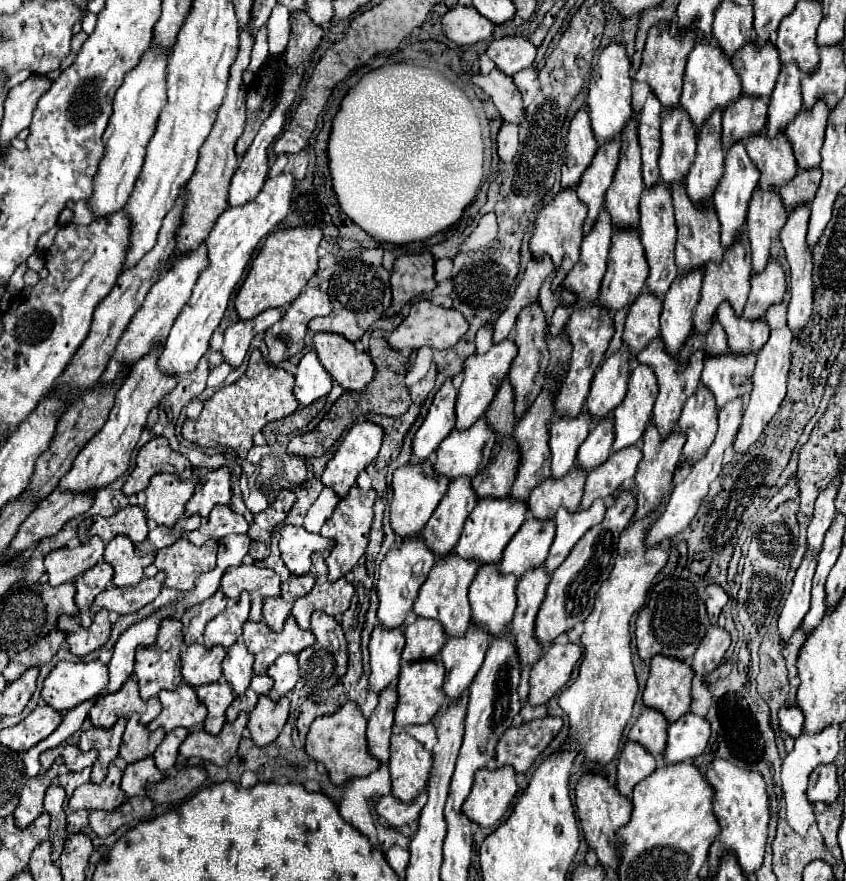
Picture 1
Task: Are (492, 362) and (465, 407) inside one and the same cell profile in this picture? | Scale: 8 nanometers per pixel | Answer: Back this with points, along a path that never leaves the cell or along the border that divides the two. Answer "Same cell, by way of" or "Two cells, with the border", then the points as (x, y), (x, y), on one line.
Same cell, by way of (480, 385)

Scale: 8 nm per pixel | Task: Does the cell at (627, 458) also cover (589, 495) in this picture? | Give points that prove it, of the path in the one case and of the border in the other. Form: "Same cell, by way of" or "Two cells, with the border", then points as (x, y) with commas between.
Same cell, by way of (618, 476), (602, 478)

